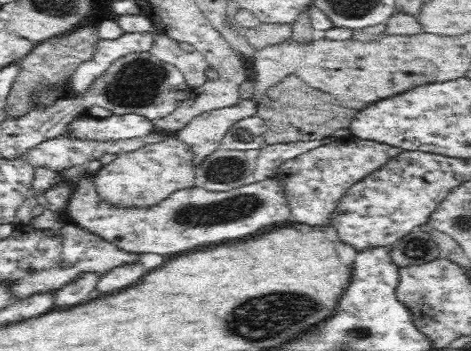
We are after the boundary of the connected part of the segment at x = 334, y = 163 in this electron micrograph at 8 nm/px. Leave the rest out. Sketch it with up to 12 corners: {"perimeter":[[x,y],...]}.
{"perimeter":[[350,134],[271,178],[291,221],[316,228],[355,182],[401,151]]}

